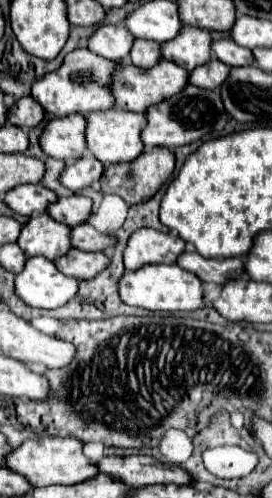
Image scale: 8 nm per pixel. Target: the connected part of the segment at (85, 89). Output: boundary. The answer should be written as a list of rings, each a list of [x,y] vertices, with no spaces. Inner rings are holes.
[[[74,49],[64,57],[60,69],[46,73],[34,81],[32,97],[48,115],[54,117],[64,117],[68,113],[84,115],[90,111],[104,111],[114,105],[112,93],[108,93],[108,77],[112,77],[112,69],[116,69],[114,61],[104,61],[88,49]]]

